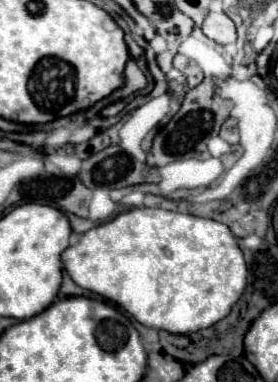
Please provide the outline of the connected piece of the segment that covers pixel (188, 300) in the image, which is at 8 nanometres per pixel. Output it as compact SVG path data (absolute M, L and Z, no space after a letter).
M135 207L121 211L113 221L89 229L79 245L67 247L61 253L61 259L65 271L79 287L115 301L141 325L175 335L197 333L227 317L231 307L239 301L247 279L243 253L227 225L159 207Z

